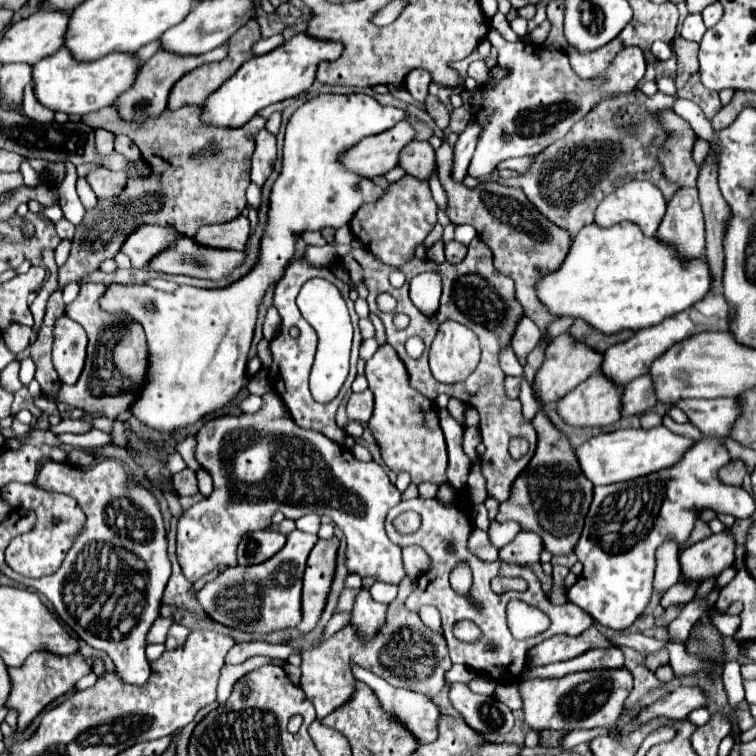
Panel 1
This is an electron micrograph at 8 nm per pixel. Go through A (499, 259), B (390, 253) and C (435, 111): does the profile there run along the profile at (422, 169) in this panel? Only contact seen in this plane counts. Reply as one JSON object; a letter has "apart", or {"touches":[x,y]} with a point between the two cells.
{"A":{"touches":[435,159]},"B":{"touches":[416,177]},"C":"apart"}

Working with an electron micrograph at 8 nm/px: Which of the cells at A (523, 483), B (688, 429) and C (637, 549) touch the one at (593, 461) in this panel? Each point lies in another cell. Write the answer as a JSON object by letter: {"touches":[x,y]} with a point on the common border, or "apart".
{"A":{"touches":[581,468]},"B":{"touches":[677,434]},"C":{"touches":[649,472]}}

